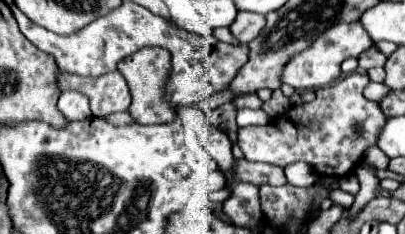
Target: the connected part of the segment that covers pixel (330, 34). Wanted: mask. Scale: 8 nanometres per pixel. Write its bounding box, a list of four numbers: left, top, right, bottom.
[282,21,372,91]

